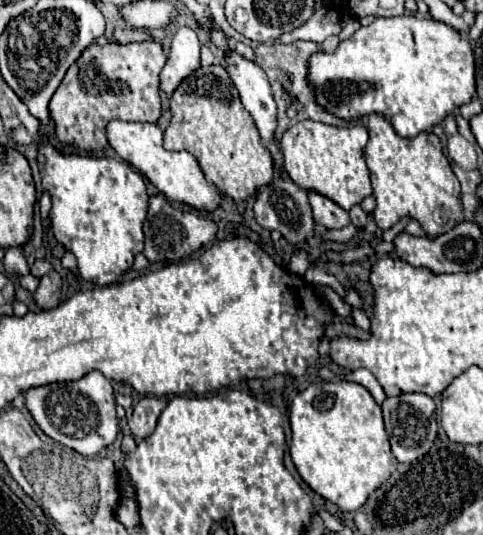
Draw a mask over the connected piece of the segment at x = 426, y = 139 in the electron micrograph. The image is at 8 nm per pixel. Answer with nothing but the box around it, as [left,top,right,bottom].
[366,113,464,237]

